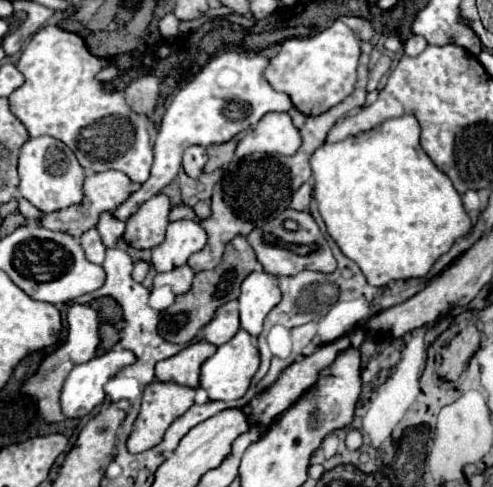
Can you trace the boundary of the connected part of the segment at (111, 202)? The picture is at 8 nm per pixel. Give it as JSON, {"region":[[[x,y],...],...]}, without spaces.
{"region":[[[121,171],[91,173],[85,177],[85,183],[83,183],[81,205],[79,207],[77,205],[65,207],[65,209],[53,211],[53,213],[43,213],[39,219],[39,225],[45,229],[51,229],[51,231],[63,231],[63,233],[69,233],[73,237],[81,237],[85,231],[95,227],[95,223],[103,211],[115,211],[129,197],[129,185],[131,185],[131,179]]]}

